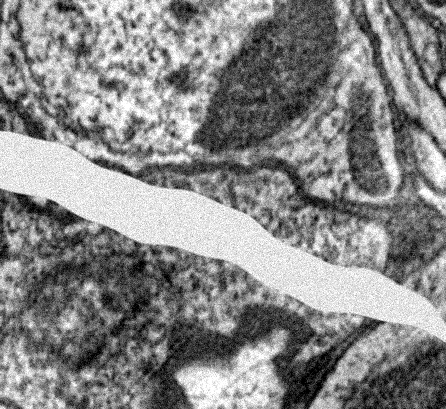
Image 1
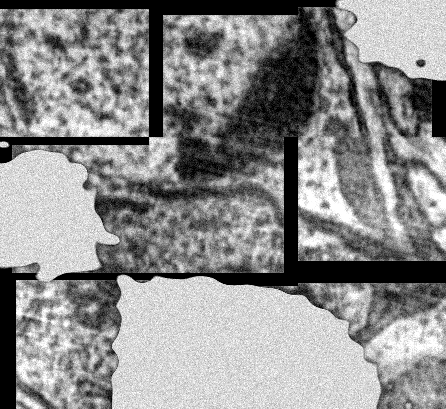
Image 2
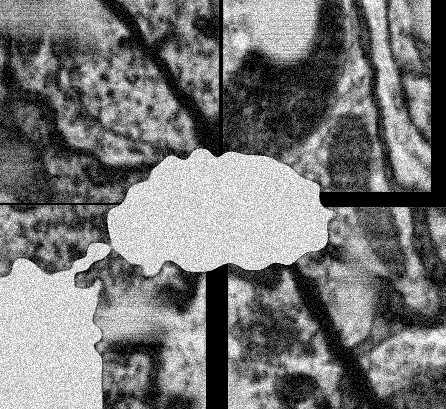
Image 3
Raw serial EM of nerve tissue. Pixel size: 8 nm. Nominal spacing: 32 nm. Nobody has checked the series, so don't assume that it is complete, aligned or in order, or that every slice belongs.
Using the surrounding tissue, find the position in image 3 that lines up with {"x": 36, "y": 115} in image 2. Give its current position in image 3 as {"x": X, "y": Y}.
{"x": 83, "y": 68}

